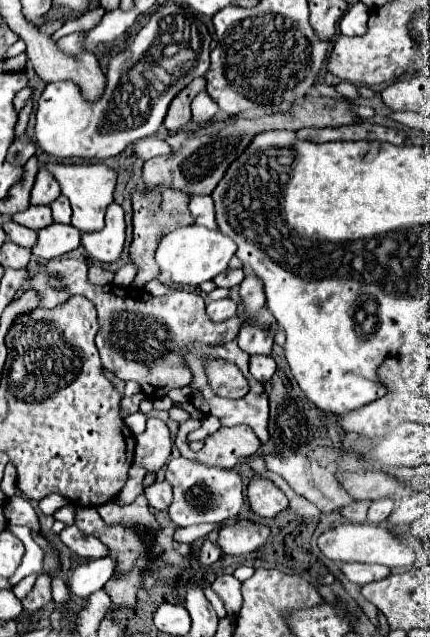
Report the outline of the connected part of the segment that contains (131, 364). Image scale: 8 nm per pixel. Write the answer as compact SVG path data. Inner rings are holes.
M56 258L50 260L44 272L36 272L28 280L28 288L40 296L42 308L56 308L64 304L70 296L84 296L94 302L98 308L98 324L100 330L96 334L96 348L102 358L102 366L116 374L120 380L134 380L142 386L142 392L148 400L162 398L172 388L184 388L190 384L192 374L184 364L182 354L188 352L190 342L200 344L224 344L238 336L240 326L246 322L248 316L254 316L264 304L264 284L252 272L246 274L244 282L240 284L240 296L246 306L246 316L236 316L226 322L220 322L218 330L200 332L200 294L174 290L166 296L152 296L146 290L136 288L120 288L114 284L108 286L94 286L88 282L88 264L74 258ZM58 272L62 276L64 288L52 290L46 282L46 276Z

